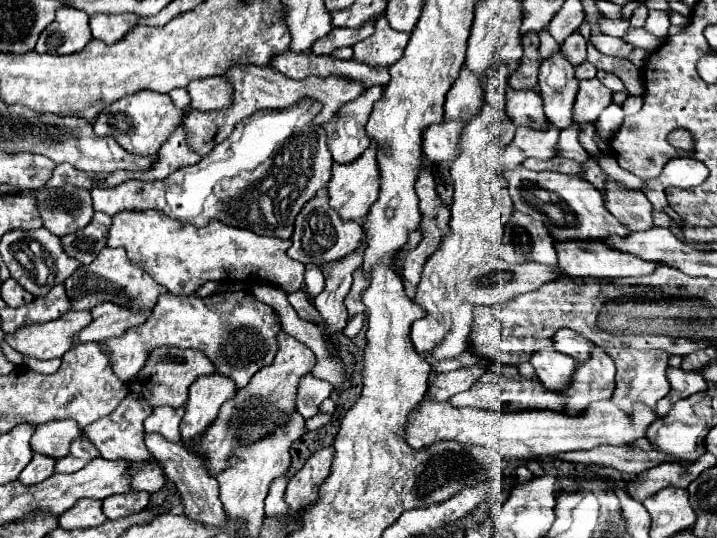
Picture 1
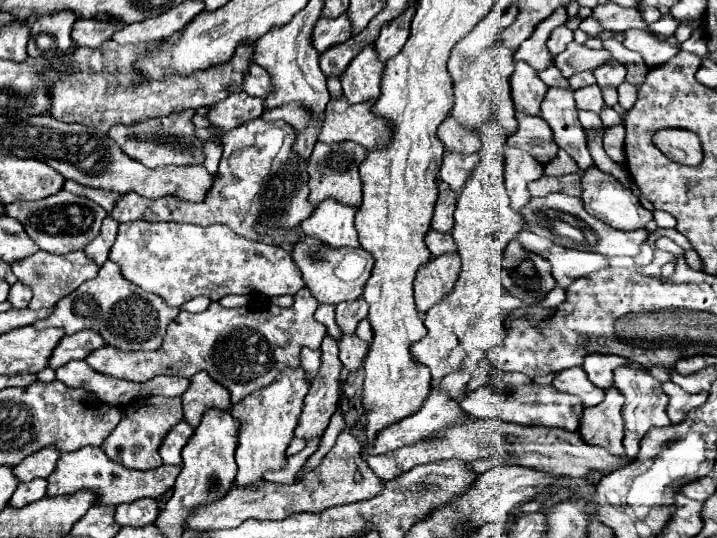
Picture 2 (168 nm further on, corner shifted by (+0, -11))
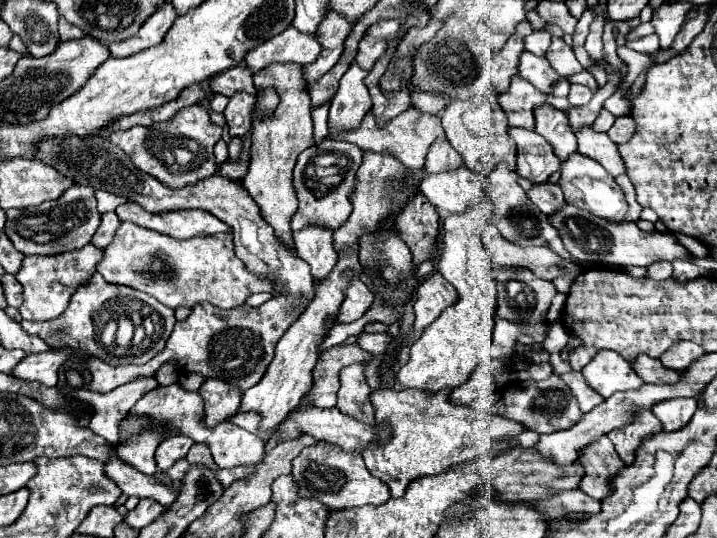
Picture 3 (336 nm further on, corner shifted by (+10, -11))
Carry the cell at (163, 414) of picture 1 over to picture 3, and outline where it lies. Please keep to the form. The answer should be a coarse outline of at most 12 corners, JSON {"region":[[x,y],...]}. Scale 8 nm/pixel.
{"region":[[186,436],[166,438],[156,448],[160,470],[184,458],[194,444]]}

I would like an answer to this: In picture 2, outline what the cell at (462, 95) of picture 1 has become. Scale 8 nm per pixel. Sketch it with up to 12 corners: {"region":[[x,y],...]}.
{"region":[[452,116],[440,128],[444,150],[476,154],[480,138],[464,132]]}

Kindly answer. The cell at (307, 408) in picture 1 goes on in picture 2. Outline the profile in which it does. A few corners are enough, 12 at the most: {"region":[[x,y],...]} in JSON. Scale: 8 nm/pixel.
{"region":[[300,350],[300,362],[314,378],[320,366],[320,350]]}

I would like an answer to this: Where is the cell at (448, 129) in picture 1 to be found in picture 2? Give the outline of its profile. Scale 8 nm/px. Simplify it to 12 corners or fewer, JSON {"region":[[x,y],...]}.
{"region":[[446,152],[440,178],[454,192],[464,188],[478,154]]}

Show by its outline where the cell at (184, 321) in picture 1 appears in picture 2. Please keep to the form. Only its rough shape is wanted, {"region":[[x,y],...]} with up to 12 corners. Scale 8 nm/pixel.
{"region":[[308,288],[180,312],[156,352],[102,346],[100,374],[148,382],[204,370],[232,404],[320,348]]}

